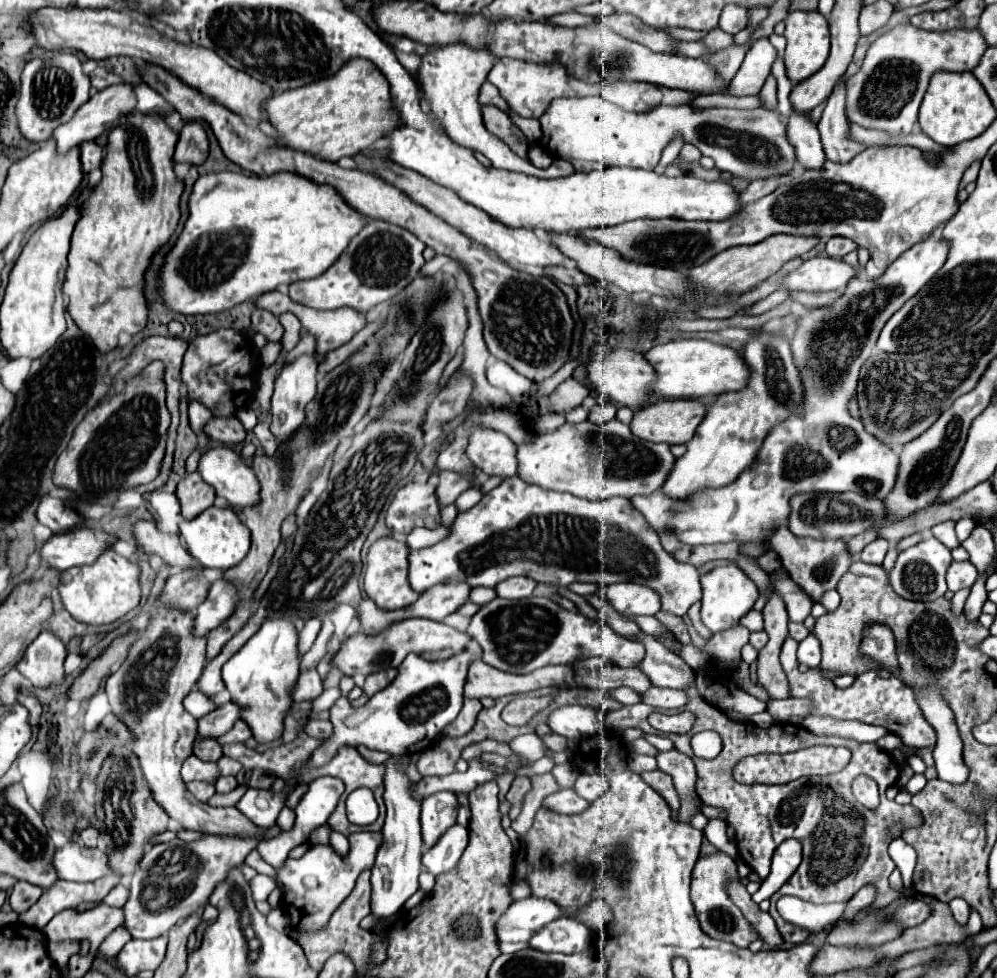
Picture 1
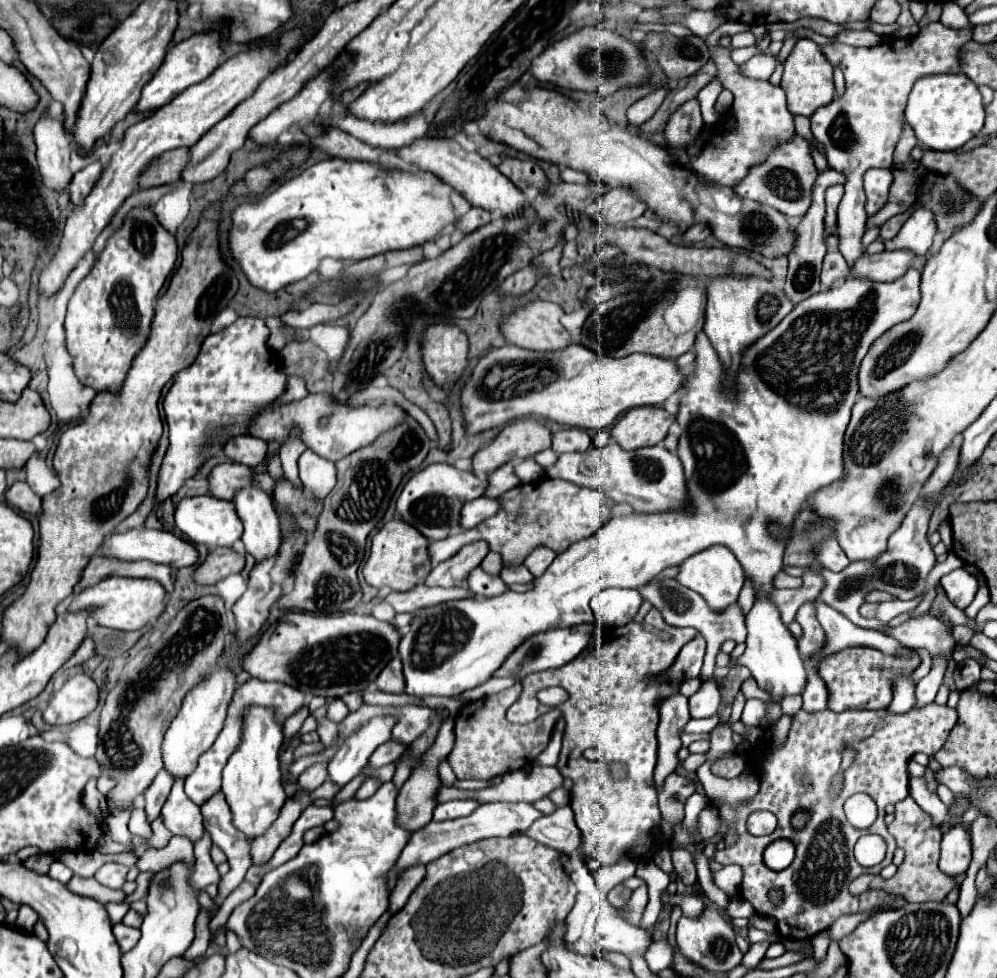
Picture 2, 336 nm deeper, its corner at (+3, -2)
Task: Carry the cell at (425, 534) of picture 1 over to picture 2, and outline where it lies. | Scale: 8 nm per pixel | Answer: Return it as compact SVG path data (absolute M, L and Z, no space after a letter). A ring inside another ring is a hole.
M481 496L481 498L475 498L471 502L467 502L463 506L463 512L461 512L461 524L465 528L473 528L477 524L481 524L485 518L493 516L497 512L497 508L501 508L497 504L499 498L487 498L487 496Z

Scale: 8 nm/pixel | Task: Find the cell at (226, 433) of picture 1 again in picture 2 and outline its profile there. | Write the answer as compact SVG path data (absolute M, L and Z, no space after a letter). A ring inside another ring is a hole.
M237 436L229 440L229 444L225 444L225 456L233 462L255 468L267 456L267 442L257 440L253 436Z

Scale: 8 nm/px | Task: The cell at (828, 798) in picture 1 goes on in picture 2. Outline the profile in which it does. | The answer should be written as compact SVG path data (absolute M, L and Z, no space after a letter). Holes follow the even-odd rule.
M935 702L919 710L909 710L901 716L887 710L845 710L839 714L831 710L823 710L817 714L799 710L793 718L787 742L781 748L769 746L761 754L755 754L755 750L751 750L751 760L757 764L761 760L761 788L749 802L735 806L737 838L729 848L715 852L715 860L723 866L737 864L743 868L743 880L739 886L741 898L745 898L759 916L773 918L777 922L777 934L783 940L811 940L817 932L827 930L843 914L871 912L887 902L895 902L897 908L903 906L905 900L901 896L893 896L883 890L870 890L854 896L849 893L847 886L853 878L891 864L895 840L887 832L887 826L883 822L885 806L901 802L909 796L907 762L917 752L925 752L929 756L935 754L945 744L955 722L957 710L939 706ZM845 748L855 750L855 760L845 770L845 790L839 794L839 798L831 798L827 794L827 786L831 776L837 774L841 766L841 752ZM857 792L869 794L879 810L879 816L869 826L869 830L853 828L843 814L843 802ZM799 808L807 812L811 812L813 808L811 820L803 830L795 830L789 822ZM755 810L769 810L777 816L779 824L773 834L757 838L747 832L745 820ZM863 834L879 834L885 838L887 856L883 864L873 868L863 868L861 864L857 864L853 846ZM779 838L787 838L793 842L795 860L789 868L773 872L763 862L763 850ZM773 888L783 890L783 902L773 904L769 900L769 892Z

